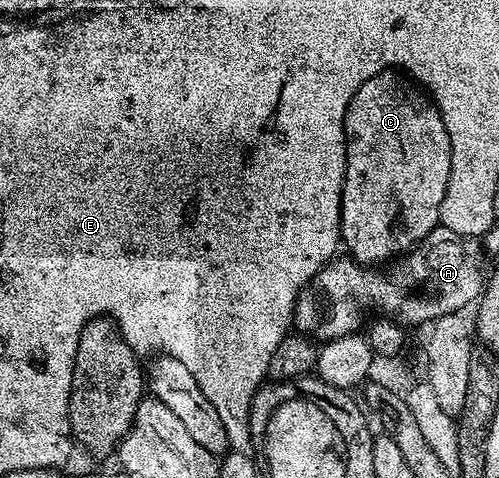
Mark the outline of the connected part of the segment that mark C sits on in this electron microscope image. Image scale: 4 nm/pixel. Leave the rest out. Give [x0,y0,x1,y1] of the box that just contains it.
[341,68,451,267]

